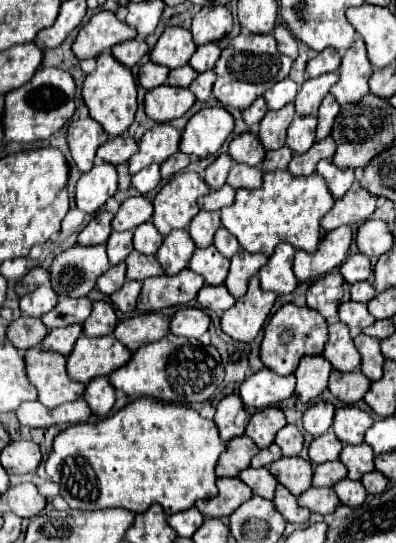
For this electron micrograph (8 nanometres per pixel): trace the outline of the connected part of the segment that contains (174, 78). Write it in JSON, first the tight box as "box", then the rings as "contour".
{"box":[167,65,197,87],"contour":[[[183,65],[179,69],[171,69],[167,83],[173,87],[189,87],[195,77],[197,77],[197,71],[191,69],[189,65]]]}

